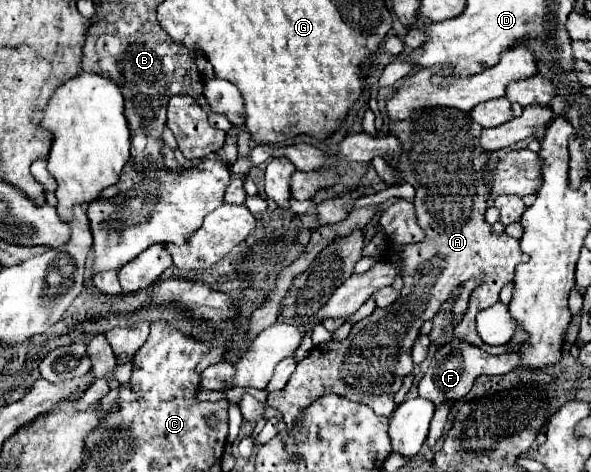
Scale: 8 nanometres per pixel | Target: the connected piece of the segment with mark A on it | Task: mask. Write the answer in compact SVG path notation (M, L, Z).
M418 109L412 113L408 121L392 121L390 123L390 135L398 137L402 143L402 153L398 157L398 169L404 173L406 183L418 185L416 187L416 213L418 213L418 223L426 233L426 239L416 245L406 245L404 249L398 249L394 245L388 247L388 253L384 261L398 263L404 273L404 289L400 299L386 307L386 309L376 309L370 317L358 321L350 335L344 341L330 341L324 345L318 345L312 349L312 353L298 363L296 371L290 375L286 387L278 395L270 395L270 407L278 409L288 425L288 433L294 433L294 427L300 421L300 413L310 405L312 401L320 399L322 395L336 393L340 397L346 397L350 401L364 403L374 409L376 415L390 417L392 409L396 409L394 395L402 385L402 379L414 369L412 361L412 345L420 335L420 327L424 321L432 319L434 313L440 309L440 305L460 287L460 283L468 279L478 279L482 277L482 283L474 289L468 313L464 315L462 323L454 327L454 337L458 341L468 341L468 345L476 345L490 355L500 355L506 351L516 349L516 345L522 343L522 339L512 339L510 345L506 347L490 347L486 345L478 333L476 333L476 313L498 303L500 289L514 279L514 267L524 261L524 253L520 249L518 239L508 237L506 233L494 235L492 227L486 223L484 213L486 213L486 201L488 201L488 181L484 181L484 165L488 165L488 153L480 149L480 133L482 125L476 125L468 113L460 113L460 109Z

